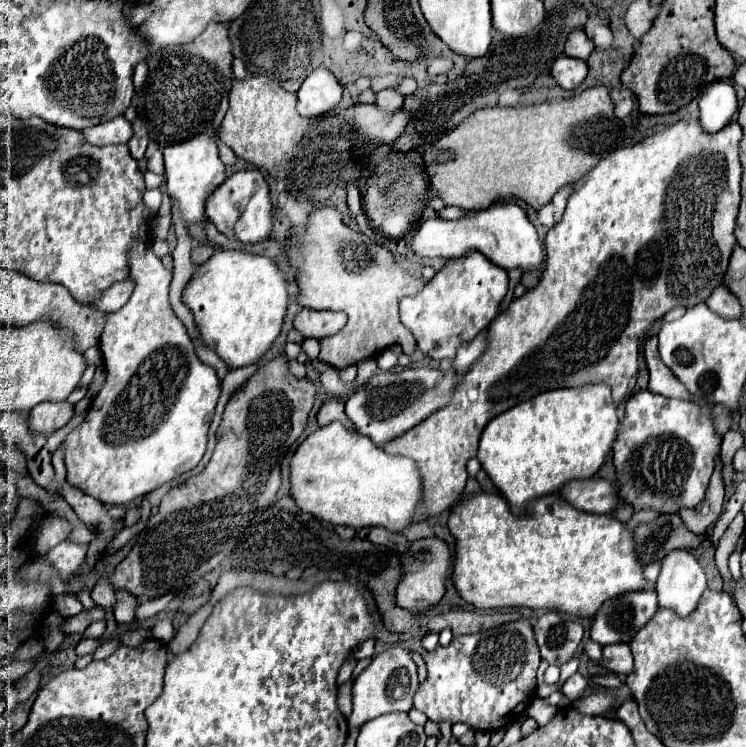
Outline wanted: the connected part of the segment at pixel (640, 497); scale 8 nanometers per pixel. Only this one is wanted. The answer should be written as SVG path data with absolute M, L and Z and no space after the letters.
M649 389L633 393L625 403L625 415L613 443L621 501L631 505L633 511L655 509L661 515L673 515L685 507L699 505L715 471L719 449L721 437L715 431L709 405L669 399Z

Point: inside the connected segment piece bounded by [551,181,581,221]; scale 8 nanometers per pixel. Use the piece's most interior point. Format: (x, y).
(564, 193)

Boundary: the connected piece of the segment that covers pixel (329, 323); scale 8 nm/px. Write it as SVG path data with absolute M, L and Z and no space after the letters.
M301 309L301 313L293 319L295 329L303 337L327 337L337 333L347 323L347 315L343 311L315 311L315 309Z

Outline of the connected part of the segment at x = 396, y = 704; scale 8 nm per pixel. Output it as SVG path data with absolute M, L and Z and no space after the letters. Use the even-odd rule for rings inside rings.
M395 645L379 655L373 657L369 667L353 681L353 713L349 717L349 727L361 727L363 723L391 713L391 711L411 711L413 707L413 695L419 687L417 679L417 665L411 661L409 653L401 647Z

